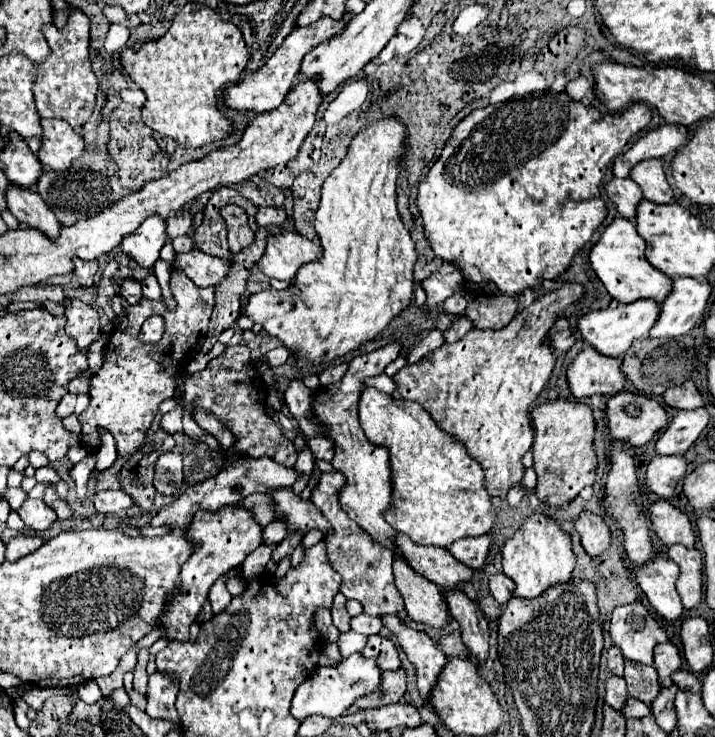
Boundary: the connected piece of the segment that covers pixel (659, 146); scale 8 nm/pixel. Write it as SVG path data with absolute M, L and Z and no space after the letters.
M660 125L658 129L648 131L642 135L624 155L618 155L614 159L614 175L616 177L628 177L634 165L638 165L644 159L654 157L666 157L678 149L682 149L688 141L688 129L684 125Z

